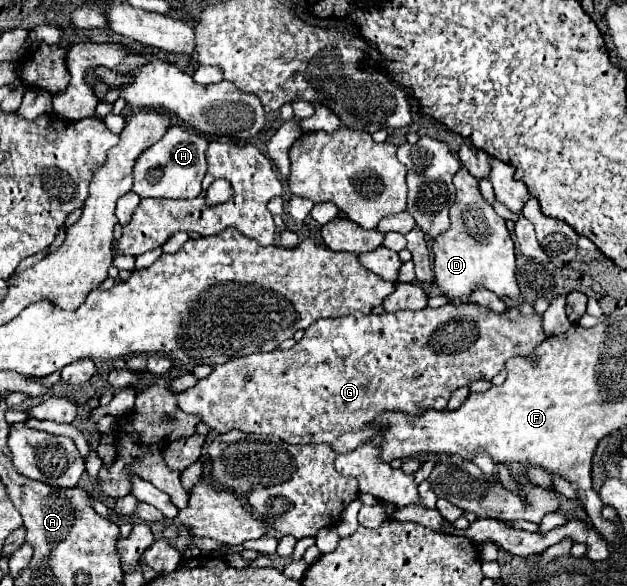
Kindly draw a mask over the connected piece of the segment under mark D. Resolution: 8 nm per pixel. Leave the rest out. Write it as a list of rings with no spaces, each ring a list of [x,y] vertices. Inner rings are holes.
[[[463,166],[453,180],[457,200],[451,206],[451,228],[433,242],[435,284],[445,296],[451,298],[451,302],[467,302],[473,286],[483,286],[495,292],[499,298],[515,300],[519,296],[519,286],[515,280],[515,252],[505,220],[485,202],[479,192],[477,178],[473,178]]]

